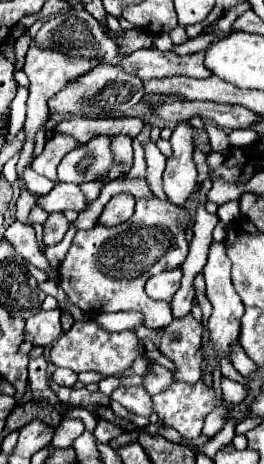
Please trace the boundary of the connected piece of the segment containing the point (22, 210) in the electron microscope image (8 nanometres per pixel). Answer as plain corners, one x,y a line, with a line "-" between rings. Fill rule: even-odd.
21,185
21,197
19,197
19,201
17,201
17,219
21,221
21,223
27,223
27,215
29,215
29,211
35,207
35,195
33,193
29,193
23,185

